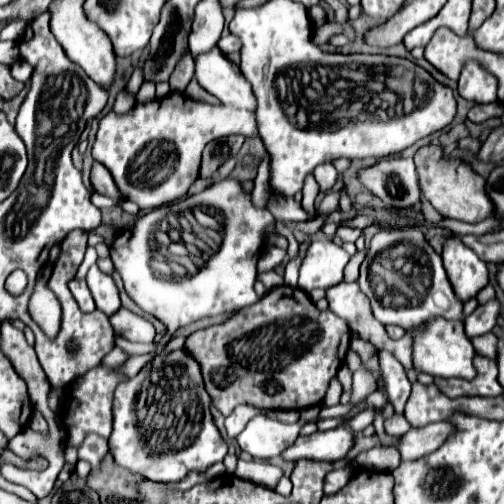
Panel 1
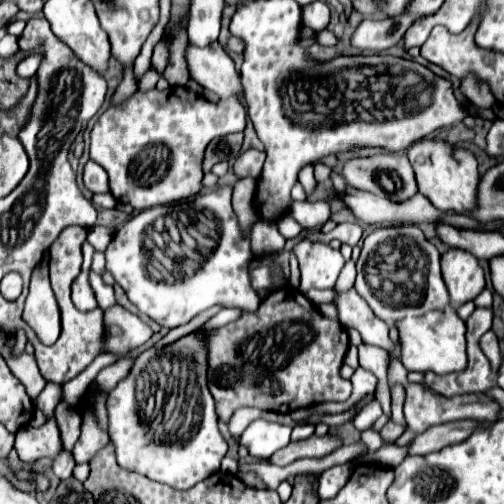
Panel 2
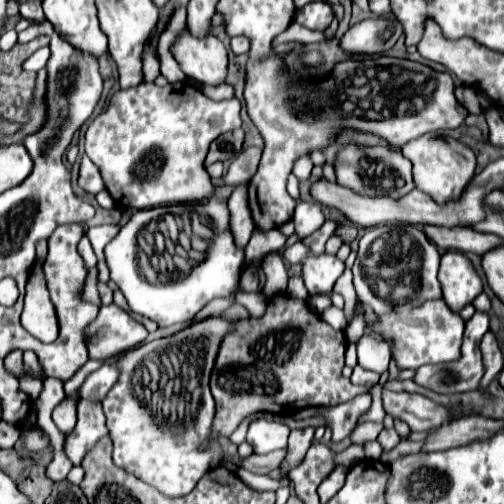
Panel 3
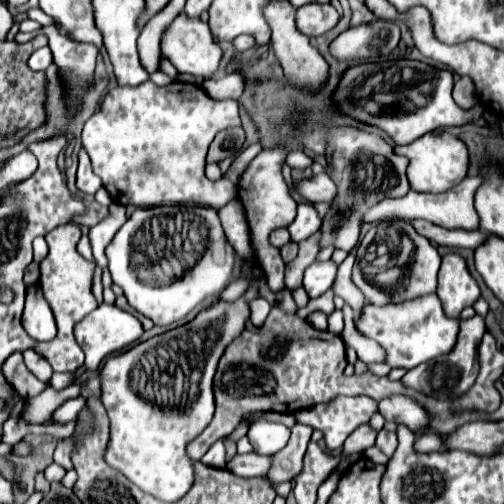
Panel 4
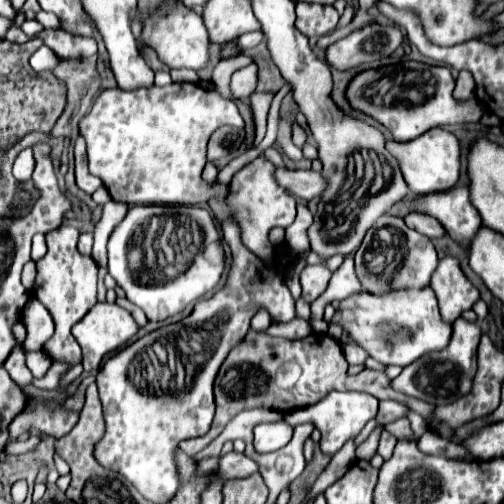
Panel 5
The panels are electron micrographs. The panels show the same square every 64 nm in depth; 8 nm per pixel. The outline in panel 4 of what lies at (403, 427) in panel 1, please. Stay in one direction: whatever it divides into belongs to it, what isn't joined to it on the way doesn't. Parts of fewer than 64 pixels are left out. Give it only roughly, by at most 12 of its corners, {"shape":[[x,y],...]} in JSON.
{"shape":[[380,430],[376,446],[390,458],[398,446],[396,434]]}

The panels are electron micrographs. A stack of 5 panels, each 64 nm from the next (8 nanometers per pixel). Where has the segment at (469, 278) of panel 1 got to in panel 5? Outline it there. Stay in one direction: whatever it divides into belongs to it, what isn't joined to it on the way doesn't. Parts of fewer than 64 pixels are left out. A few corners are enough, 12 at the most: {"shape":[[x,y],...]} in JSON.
{"shape":[[446,256],[432,274],[444,322],[480,298],[458,260]]}

